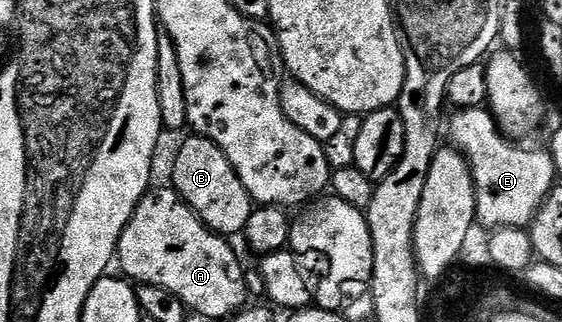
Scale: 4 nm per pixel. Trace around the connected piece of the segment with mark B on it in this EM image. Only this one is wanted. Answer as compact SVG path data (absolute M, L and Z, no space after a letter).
M192 134L190 138L180 145L179 152L175 155L175 164L171 167L170 182L174 191L216 235L242 236L253 212L250 193L245 189L245 185L241 185L241 177L237 177L233 165L229 165L229 157L225 157L217 144L197 134Z

